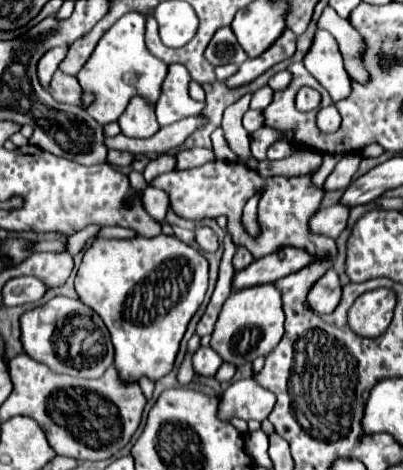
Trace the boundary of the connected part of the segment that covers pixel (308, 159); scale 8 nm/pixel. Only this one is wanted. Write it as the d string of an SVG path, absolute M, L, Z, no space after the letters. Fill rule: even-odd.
M297 148L291 156L279 160L279 162L271 162L271 160L257 162L255 158L251 158L247 166L257 168L263 177L289 176L289 178L293 178L293 176L307 176L311 172L317 172L321 168L321 164L323 164L323 156L315 156L315 152L309 152L309 150L299 152L299 148Z

